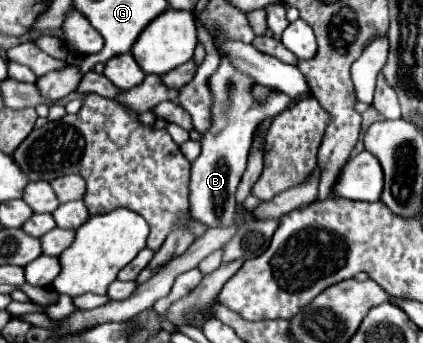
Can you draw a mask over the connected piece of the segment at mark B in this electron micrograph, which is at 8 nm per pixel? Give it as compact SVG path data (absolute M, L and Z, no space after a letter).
M224 59L210 81L210 89L214 93L212 129L202 135L202 153L192 163L192 181L190 181L192 217L204 221L208 227L232 223L232 215L236 211L234 193L246 169L254 129L264 117L276 115L290 105L288 95L274 95L264 105L254 103L248 93L252 85L254 81L250 77L244 77L244 73L236 73L236 69L232 69L232 65L228 65L228 61Z

